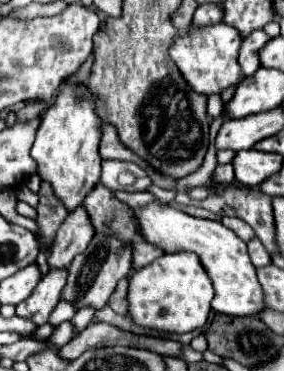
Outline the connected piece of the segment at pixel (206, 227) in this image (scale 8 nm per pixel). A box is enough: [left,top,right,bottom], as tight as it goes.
[137,201,267,317]

